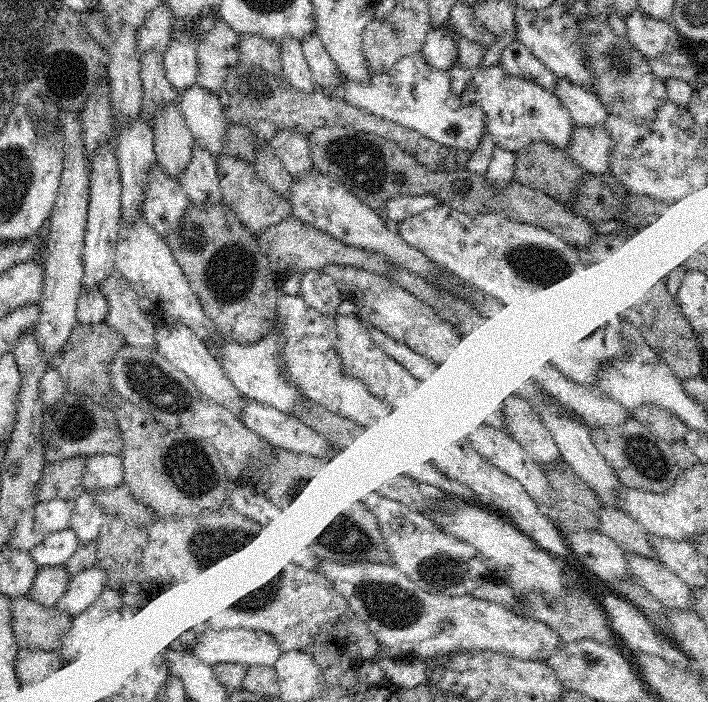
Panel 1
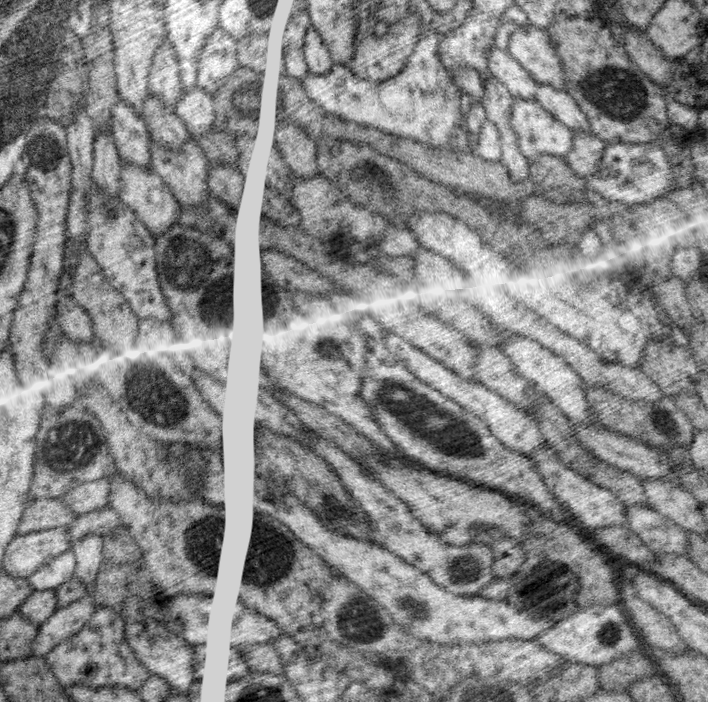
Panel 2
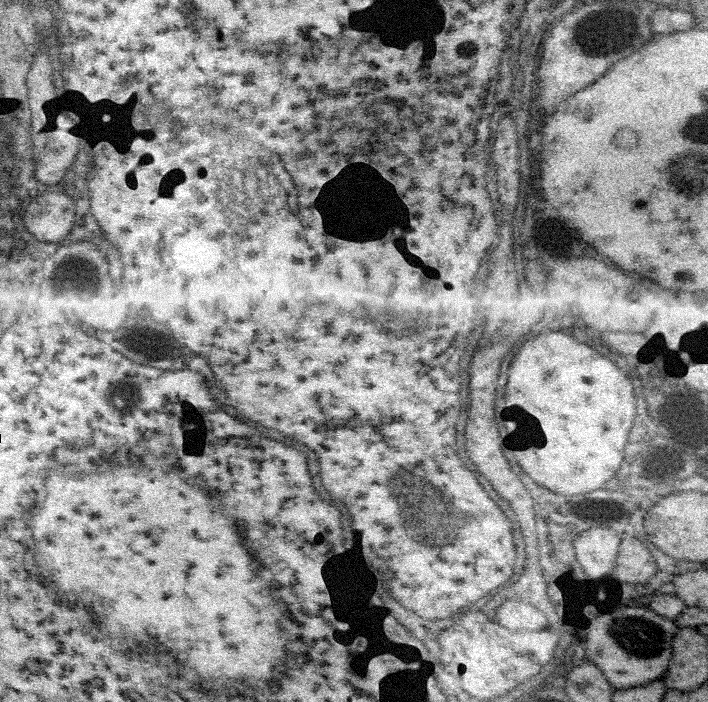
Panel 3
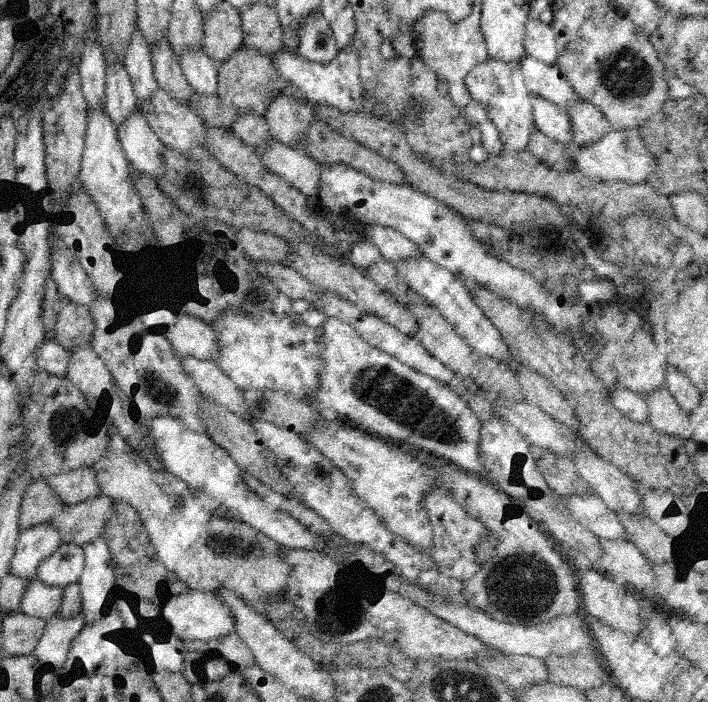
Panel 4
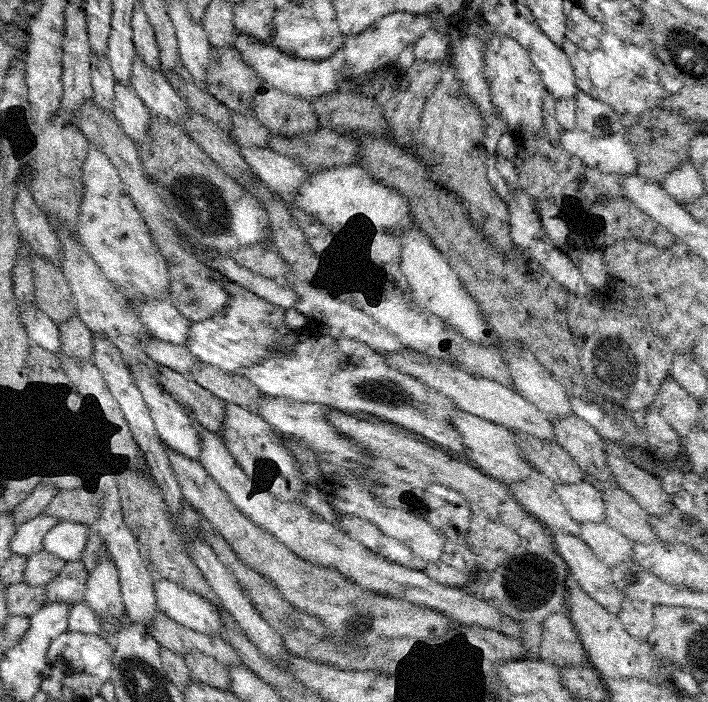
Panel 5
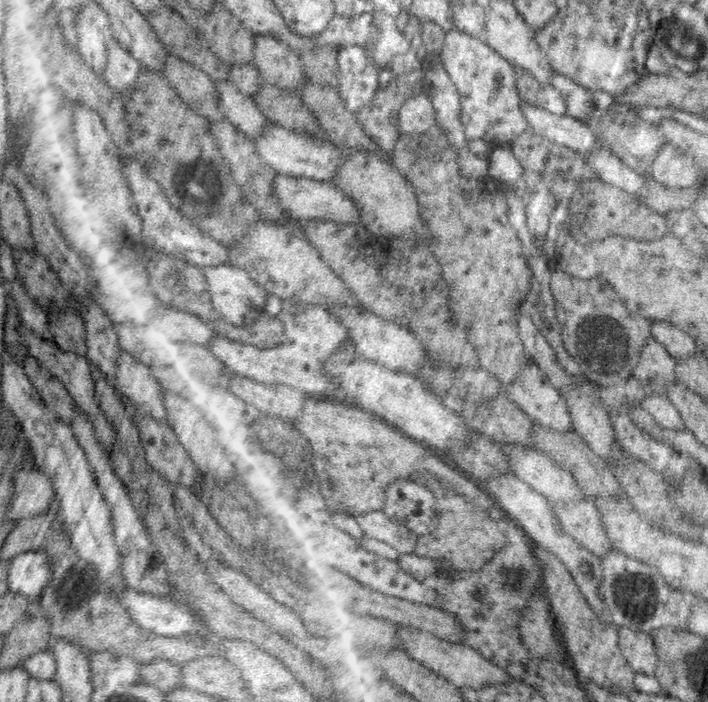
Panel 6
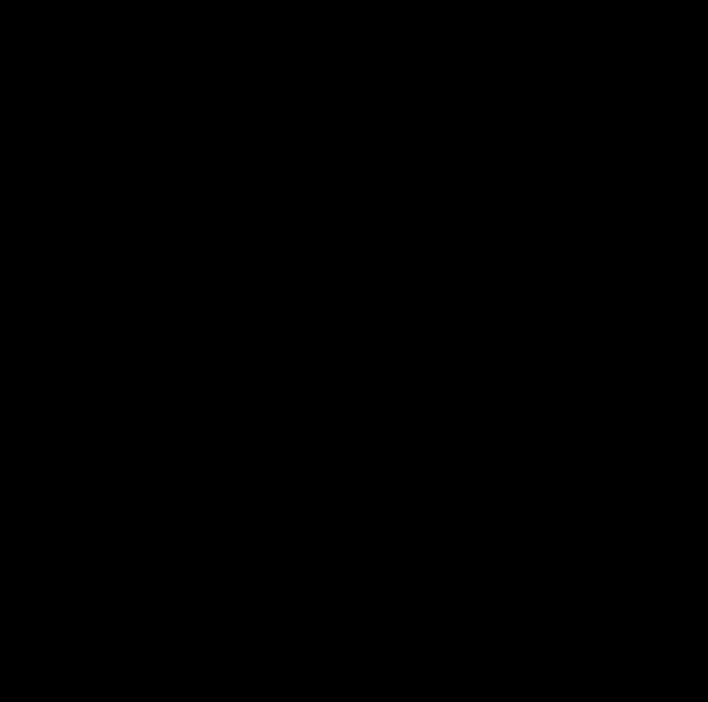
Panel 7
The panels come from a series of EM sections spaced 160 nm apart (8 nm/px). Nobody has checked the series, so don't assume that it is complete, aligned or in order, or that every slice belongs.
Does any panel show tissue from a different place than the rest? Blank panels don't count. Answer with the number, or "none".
3

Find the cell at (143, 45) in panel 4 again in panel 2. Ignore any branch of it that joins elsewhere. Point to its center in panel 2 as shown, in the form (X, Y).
(133, 140)

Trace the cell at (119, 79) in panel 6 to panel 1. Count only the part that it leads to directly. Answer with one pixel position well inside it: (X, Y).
(165, 203)

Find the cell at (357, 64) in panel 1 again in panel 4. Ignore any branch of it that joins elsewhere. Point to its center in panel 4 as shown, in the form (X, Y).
(334, 3)

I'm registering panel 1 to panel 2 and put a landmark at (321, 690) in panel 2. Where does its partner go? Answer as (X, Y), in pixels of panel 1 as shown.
(308, 698)

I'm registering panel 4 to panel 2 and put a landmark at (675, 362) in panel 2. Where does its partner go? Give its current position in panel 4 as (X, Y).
(649, 373)

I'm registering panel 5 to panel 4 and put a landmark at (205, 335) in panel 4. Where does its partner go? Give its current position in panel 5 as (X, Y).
(203, 340)

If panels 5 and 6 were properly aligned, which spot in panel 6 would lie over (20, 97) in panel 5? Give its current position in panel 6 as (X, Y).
(24, 107)

